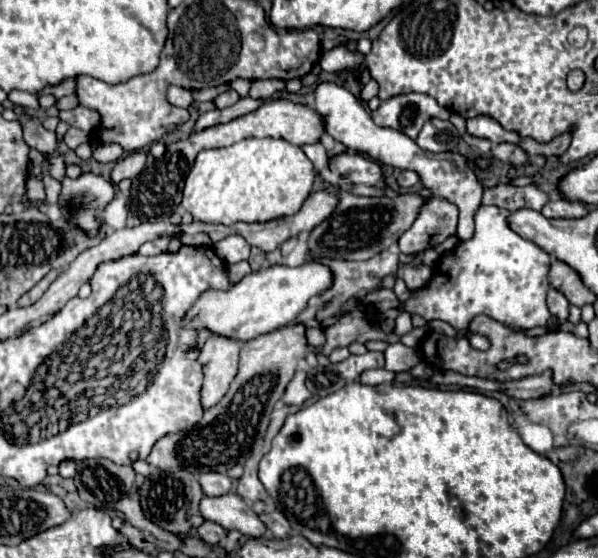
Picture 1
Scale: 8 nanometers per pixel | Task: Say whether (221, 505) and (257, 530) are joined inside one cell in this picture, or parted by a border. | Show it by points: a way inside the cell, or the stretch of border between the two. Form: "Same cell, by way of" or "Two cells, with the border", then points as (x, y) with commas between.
Same cell, by way of (242, 519)

